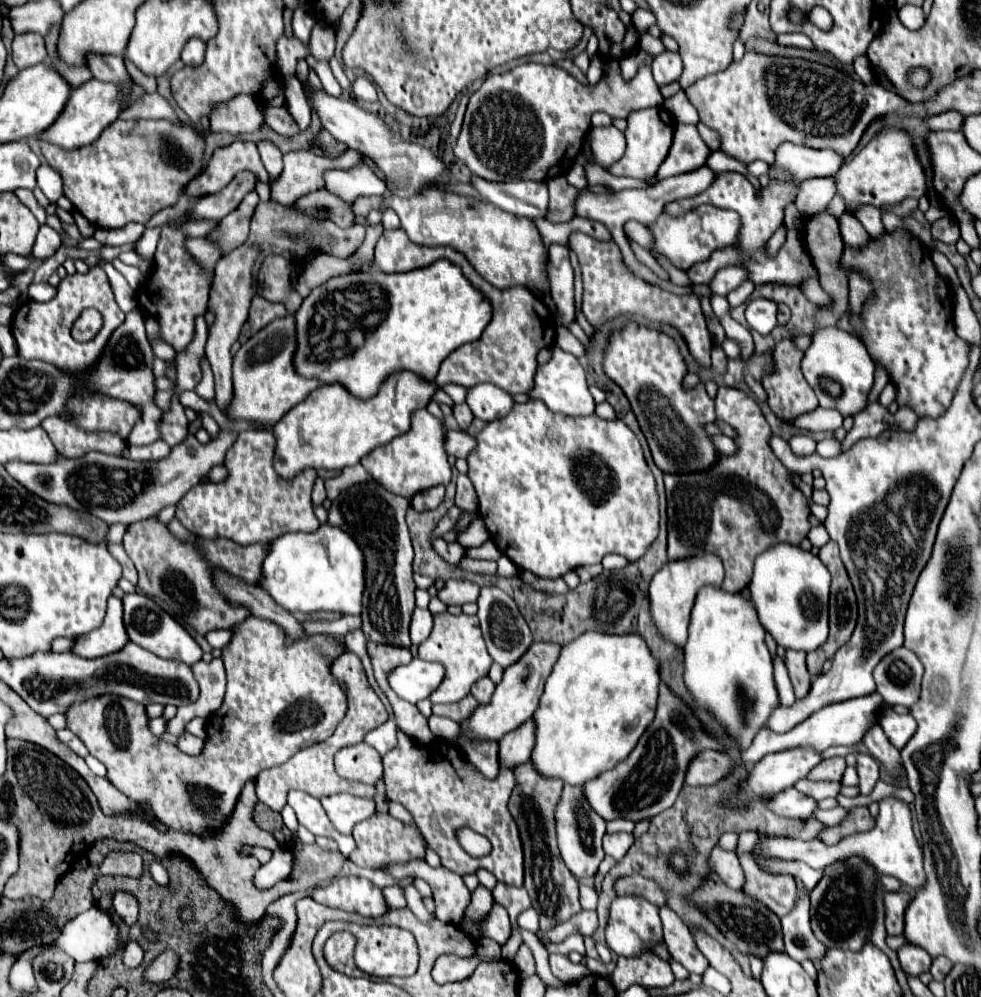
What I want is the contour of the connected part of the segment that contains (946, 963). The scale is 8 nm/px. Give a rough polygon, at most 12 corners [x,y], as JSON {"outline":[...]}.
{"outline":[[947,957],[933,959],[931,975],[935,981],[943,981],[953,963]]}

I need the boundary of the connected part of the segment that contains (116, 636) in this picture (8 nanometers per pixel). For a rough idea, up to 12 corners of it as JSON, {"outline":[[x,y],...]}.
{"outline":[[111,597],[103,625],[77,637],[73,653],[89,659],[123,649],[121,599]]}

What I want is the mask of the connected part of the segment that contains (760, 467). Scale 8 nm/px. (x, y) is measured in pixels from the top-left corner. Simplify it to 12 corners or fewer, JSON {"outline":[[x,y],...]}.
{"outline":[[741,389],[737,455],[665,475],[669,561],[715,553],[743,591],[759,553],[807,537],[809,501]]}

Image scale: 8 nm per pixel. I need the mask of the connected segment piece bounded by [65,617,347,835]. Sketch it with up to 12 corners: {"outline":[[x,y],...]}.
{"outline":[[247,617],[197,757],[105,695],[67,727],[131,801],[201,835],[333,733],[331,635]]}

